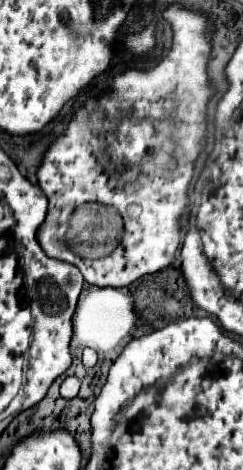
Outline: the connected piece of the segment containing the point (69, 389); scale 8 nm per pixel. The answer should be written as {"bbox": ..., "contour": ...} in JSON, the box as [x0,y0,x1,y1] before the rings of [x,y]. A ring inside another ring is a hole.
{"bbox":[61,376,81,400],"contour":[[[69,376],[69,378],[65,378],[63,384],[61,384],[61,396],[67,398],[67,400],[73,398],[73,396],[77,396],[79,386],[81,386],[81,380],[79,380],[77,376]]]}

